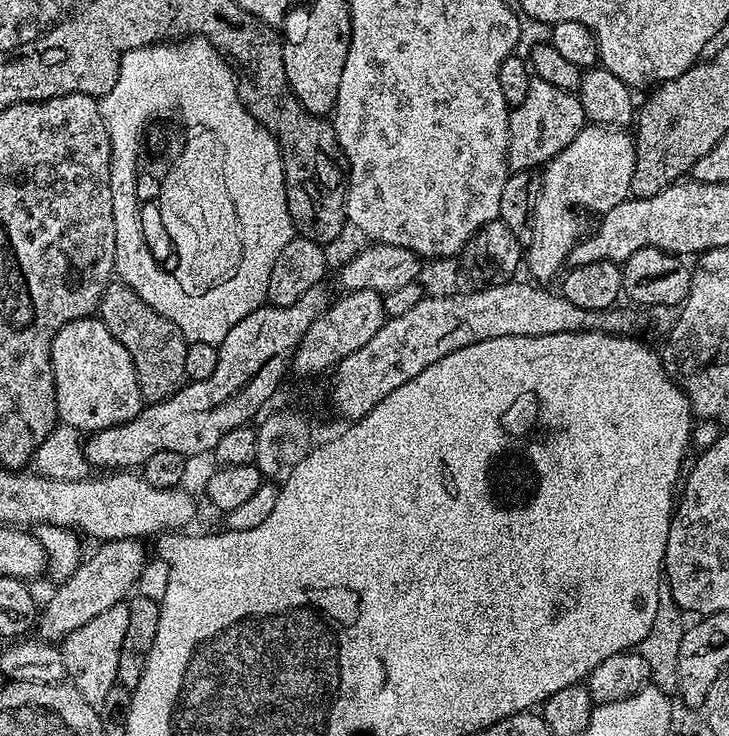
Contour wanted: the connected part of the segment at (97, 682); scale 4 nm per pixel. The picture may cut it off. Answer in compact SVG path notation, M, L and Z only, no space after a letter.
M127 603L110 606L98 618L90 618L86 626L78 626L59 645L62 658L66 662L67 679L72 687L86 698L86 702L100 705L112 687L118 684L118 654L122 654L122 637L130 626L130 610Z

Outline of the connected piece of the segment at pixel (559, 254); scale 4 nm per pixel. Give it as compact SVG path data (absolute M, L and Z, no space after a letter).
M585 126L553 160L542 168L540 197L534 206L532 236L526 242L526 268L533 281L548 282L561 275L570 250L581 235L580 224L572 220L571 208L589 208L595 214L614 210L629 199L634 178L636 141L616 126Z

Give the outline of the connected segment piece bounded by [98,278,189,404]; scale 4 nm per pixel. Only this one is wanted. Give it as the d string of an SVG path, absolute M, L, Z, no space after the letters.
M119 278L113 279L106 286L100 299L98 319L106 326L106 330L110 330L110 334L114 334L114 338L118 338L118 342L122 342L122 346L126 346L134 362L140 395L147 403L163 402L184 387L188 380L188 340L182 330L170 322L170 318L162 318L154 306L142 302L142 298L138 298L138 294L134 294L134 290L130 290L130 286L123 284Z

